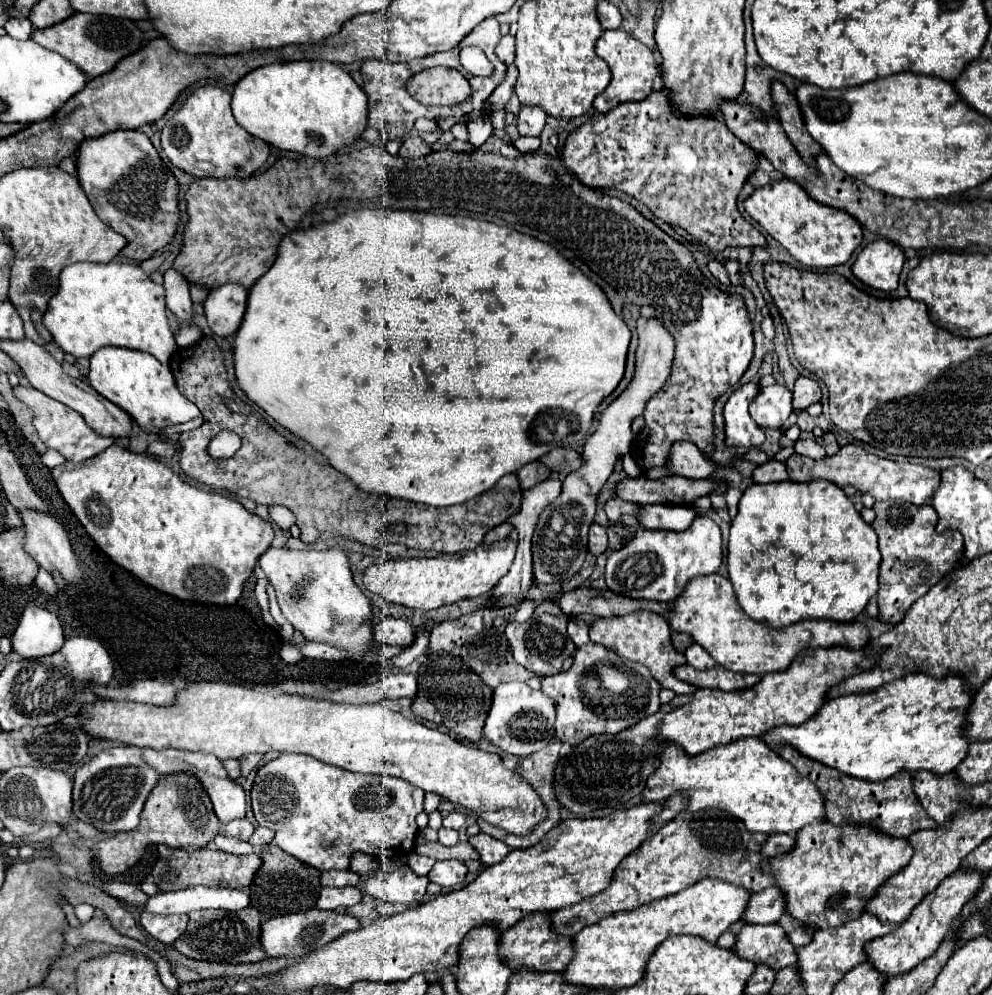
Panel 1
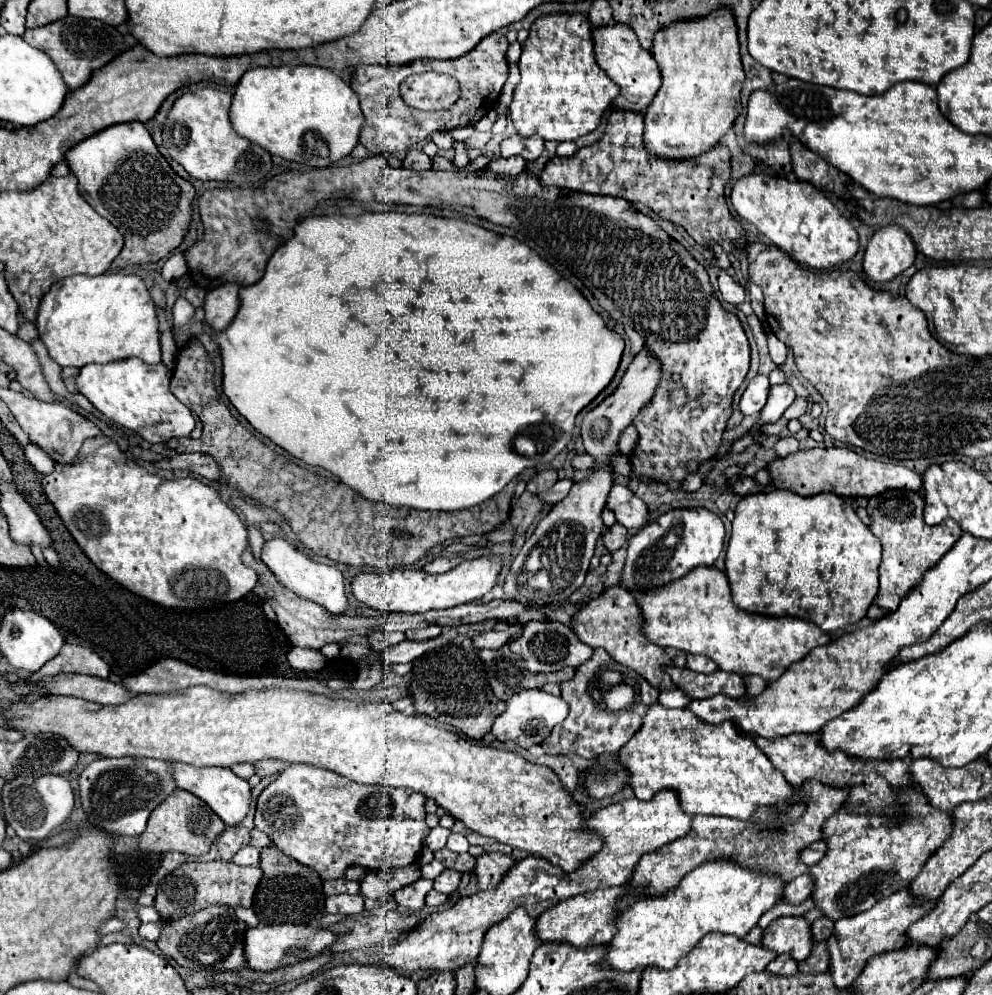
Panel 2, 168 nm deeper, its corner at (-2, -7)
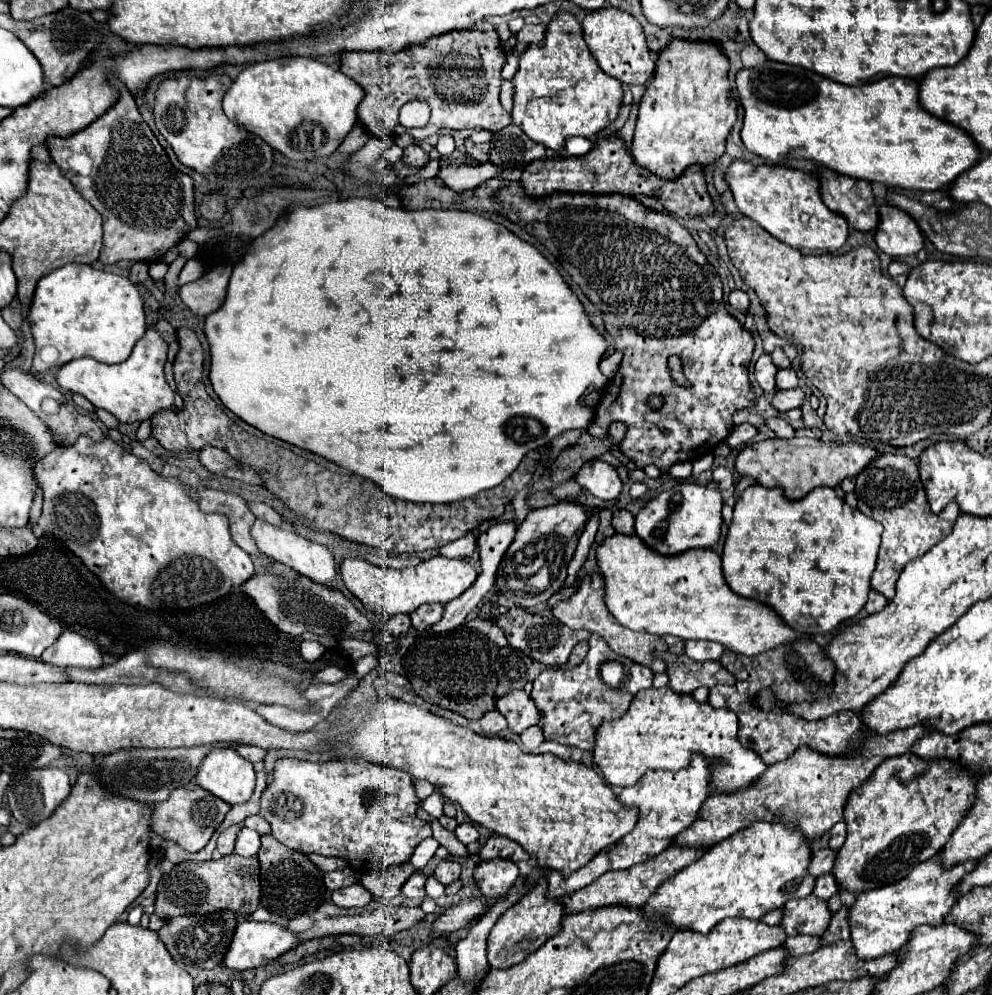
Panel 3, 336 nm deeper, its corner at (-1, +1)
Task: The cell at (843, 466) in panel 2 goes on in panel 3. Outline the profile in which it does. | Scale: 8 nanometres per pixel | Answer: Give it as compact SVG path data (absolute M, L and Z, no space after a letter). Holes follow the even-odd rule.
M769 438L745 446L735 458L735 472L739 476L751 476L765 488L781 488L789 500L801 500L817 486L833 488L841 484L843 478L857 476L865 468L865 462L879 453L870 446L861 446L855 442L837 444L821 442L817 438Z

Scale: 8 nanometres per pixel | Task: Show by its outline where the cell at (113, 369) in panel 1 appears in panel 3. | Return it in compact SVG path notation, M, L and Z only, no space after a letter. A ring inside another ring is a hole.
M149 328L137 342L131 356L121 364L101 364L97 360L71 360L57 372L61 388L85 396L95 408L111 412L119 422L143 422L159 410L173 408L173 390L165 380L163 366L167 358L167 344L159 332Z

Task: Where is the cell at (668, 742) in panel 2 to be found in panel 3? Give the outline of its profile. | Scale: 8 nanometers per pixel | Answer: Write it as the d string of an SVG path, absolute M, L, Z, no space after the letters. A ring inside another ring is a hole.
M669 686L665 688L647 688L639 690L637 696L633 698L629 710L625 716L617 720L603 722L597 732L595 732L595 748L593 748L593 762L599 766L603 772L603 778L615 788L627 788L633 786L647 770L681 770L689 766L691 754L705 754L709 760L713 760L713 782L711 790L713 792L733 792L739 790L741 786L747 786L755 782L765 770L765 762L753 754L753 750L745 750L739 740L737 740L737 714L729 710L717 710L709 704L699 704L691 694L677 694Z

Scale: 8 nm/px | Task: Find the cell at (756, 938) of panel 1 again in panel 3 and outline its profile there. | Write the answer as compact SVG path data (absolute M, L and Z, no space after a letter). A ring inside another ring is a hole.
M809 894L807 898L787 902L783 908L783 920L781 926L785 928L787 936L797 934L813 934L823 936L831 920L829 904L815 894Z

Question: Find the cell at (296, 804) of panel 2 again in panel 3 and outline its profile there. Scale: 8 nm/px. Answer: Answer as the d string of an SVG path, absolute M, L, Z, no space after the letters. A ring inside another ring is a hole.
M277 758L273 782L261 796L261 814L271 824L273 836L285 846L303 854L337 856L365 874L387 866L409 862L417 844L431 836L431 824L417 818L419 798L411 786L409 774L391 766L377 766L361 758L309 762L299 758Z

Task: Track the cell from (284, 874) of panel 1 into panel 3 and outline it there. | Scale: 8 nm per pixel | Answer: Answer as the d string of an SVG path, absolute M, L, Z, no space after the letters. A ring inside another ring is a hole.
M263 834L257 856L261 862L261 904L267 910L285 918L295 918L315 912L325 902L327 890L323 884L323 872L303 852L287 848L271 834Z

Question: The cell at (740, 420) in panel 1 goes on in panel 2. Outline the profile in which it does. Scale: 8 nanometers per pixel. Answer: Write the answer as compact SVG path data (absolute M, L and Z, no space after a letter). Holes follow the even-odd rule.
M758 374L758 376L748 384L748 388L746 388L744 394L742 394L740 412L742 412L742 414L754 414L754 412L762 410L762 406L766 404L766 398L768 398L768 390L770 390L768 376Z

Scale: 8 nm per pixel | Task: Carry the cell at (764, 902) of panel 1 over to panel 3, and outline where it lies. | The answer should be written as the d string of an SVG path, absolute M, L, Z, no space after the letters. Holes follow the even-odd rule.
M833 848L817 850L813 860L811 860L811 868L809 868L811 874L813 876L823 876L825 872L831 872L833 862L835 862L835 854L837 854L837 850L833 850Z

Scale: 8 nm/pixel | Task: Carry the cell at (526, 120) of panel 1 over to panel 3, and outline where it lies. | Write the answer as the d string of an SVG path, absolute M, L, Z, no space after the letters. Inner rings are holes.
M509 124L507 128L495 132L489 142L489 160L495 166L501 166L503 170L523 168L533 160L545 160L545 158L547 148L533 142L515 124Z

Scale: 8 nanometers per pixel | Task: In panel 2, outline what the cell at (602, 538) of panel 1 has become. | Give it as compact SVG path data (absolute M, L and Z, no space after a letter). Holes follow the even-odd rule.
M614 524L614 526L610 526L608 530L606 530L606 534L602 536L602 542L604 542L604 546L610 550L610 552L614 552L614 550L618 550L624 542L626 542L626 538L628 538L628 530L622 526L622 524Z

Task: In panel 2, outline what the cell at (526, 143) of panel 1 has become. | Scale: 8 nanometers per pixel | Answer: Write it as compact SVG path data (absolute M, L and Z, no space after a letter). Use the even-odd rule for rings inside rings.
M510 156L510 158L498 158L498 160L490 162L486 170L516 176L516 174L520 174L524 170L524 166L526 166L526 160L522 156Z

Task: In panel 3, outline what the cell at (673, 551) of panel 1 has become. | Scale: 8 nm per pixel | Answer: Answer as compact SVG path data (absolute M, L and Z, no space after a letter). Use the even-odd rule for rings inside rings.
M683 482L649 500L637 514L637 536L659 554L681 554L691 548L711 548L721 536L723 498L717 488Z

